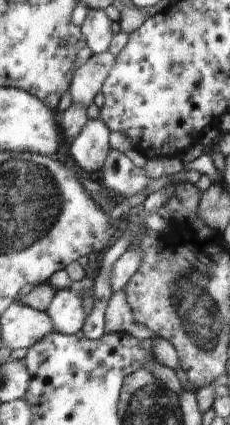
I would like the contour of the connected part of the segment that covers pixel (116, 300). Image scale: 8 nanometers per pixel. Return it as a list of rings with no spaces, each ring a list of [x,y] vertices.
[[[124,290],[113,293],[105,309],[105,333],[125,333],[135,338],[148,339],[154,335],[144,324],[133,318]]]

